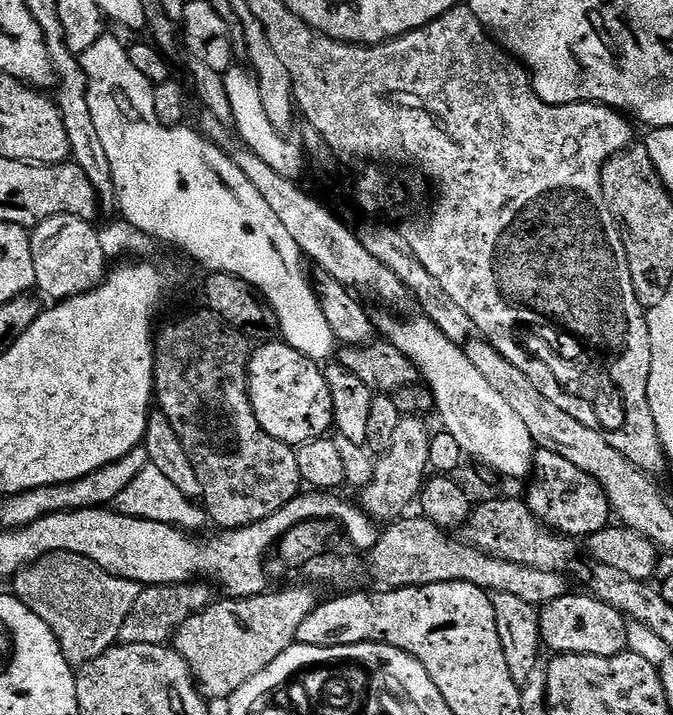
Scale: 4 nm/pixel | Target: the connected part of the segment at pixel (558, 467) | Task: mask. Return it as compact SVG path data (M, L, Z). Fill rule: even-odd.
M540 448L534 461L534 472L526 503L552 531L569 538L587 538L609 527L614 516L612 504L601 484L586 474L586 470L578 470L574 462L562 458L562 454L554 454L554 450Z

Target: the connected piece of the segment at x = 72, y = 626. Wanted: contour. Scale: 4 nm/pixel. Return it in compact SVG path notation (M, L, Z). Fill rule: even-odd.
M69 552L43 556L29 568L16 573L15 584L16 597L50 626L65 658L73 666L90 662L113 648L120 639L126 614L134 610L134 602L138 602L142 591L141 585L120 580L102 570L102 566L90 562L90 558Z

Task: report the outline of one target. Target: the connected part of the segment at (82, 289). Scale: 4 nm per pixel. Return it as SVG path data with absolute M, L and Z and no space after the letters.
M77 216L46 218L31 229L32 253L36 288L59 302L75 296L85 296L94 290L106 275L106 257L102 250L99 231L89 221Z

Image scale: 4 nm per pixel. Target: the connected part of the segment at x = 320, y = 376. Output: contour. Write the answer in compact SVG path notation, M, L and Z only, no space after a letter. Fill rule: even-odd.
M264 342L257 348L248 362L248 393L262 430L293 446L327 437L334 428L332 399L321 365L283 342Z

